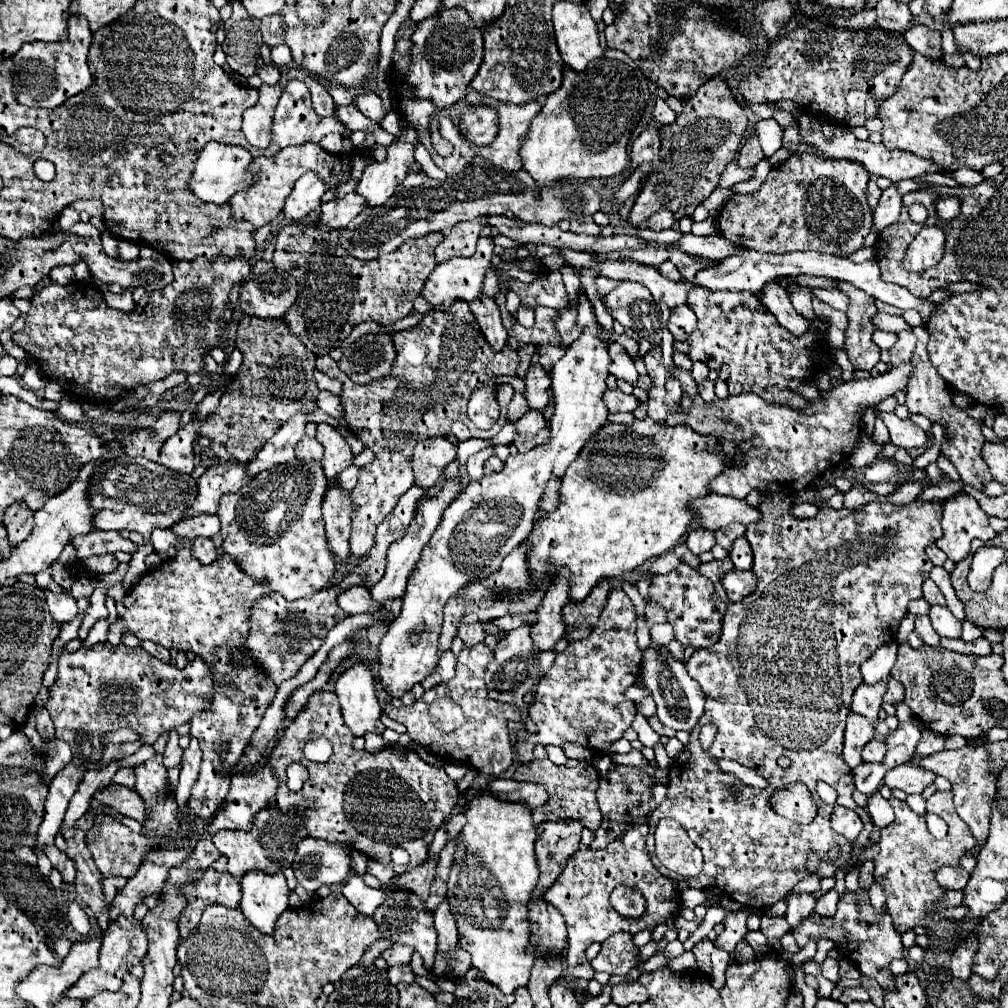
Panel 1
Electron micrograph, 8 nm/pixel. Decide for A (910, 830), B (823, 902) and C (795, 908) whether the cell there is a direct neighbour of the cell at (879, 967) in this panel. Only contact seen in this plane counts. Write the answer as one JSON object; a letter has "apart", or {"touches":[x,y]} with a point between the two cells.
{"A":{"touches":[892,922]},"B":{"touches":[829,916]},"C":{"touches":[802,921]}}

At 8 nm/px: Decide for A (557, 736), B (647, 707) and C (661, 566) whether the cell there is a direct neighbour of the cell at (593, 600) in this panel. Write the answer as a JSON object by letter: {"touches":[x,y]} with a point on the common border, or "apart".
{"A":{"touches":[596,621]},"B":"apart","C":"apart"}

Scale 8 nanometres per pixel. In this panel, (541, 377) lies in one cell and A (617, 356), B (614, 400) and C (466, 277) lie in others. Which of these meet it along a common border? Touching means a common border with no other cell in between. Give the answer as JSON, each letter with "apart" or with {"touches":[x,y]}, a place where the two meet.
{"A":"apart","B":"apart","C":"apart"}

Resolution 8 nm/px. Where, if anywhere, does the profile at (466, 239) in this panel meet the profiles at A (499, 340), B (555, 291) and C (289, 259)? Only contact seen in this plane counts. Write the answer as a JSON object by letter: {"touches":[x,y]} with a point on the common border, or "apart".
{"A":"apart","B":"apart","C":{"touches":[434,253]}}

